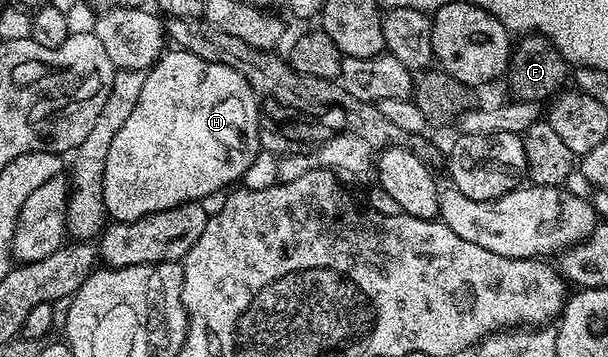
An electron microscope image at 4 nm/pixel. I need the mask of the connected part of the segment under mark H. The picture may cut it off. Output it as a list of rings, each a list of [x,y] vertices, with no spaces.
[[[174,47],[163,52],[162,56],[154,62],[153,66],[145,70],[146,78],[144,87],[140,90],[140,100],[136,103],[136,108],[132,110],[132,115],[124,122],[124,127],[116,131],[116,139],[112,139],[112,147],[108,147],[108,159],[104,163],[104,203],[106,212],[114,221],[135,221],[141,217],[147,217],[160,211],[168,211],[177,205],[183,205],[189,201],[202,200],[202,197],[210,195],[212,192],[229,190],[235,183],[241,182],[248,167],[260,150],[260,124],[258,125],[258,101],[253,87],[232,67],[224,67],[224,63],[208,63],[208,59],[200,59],[188,51]]]

